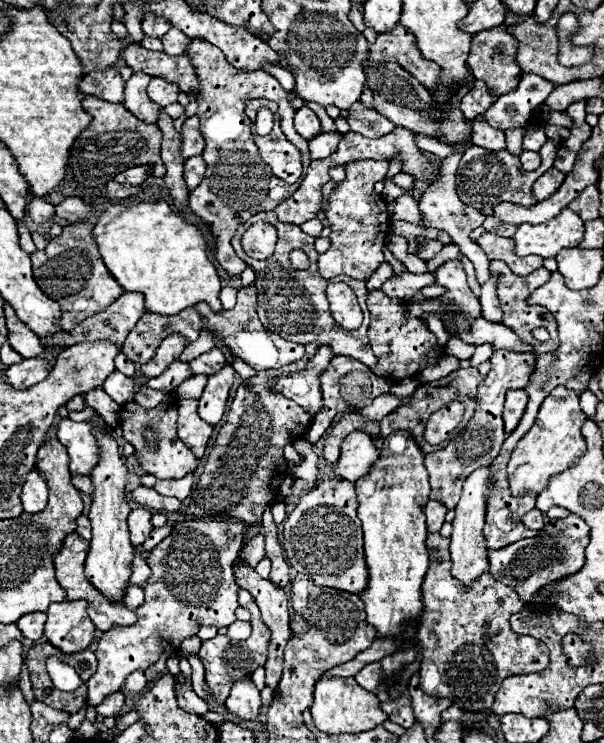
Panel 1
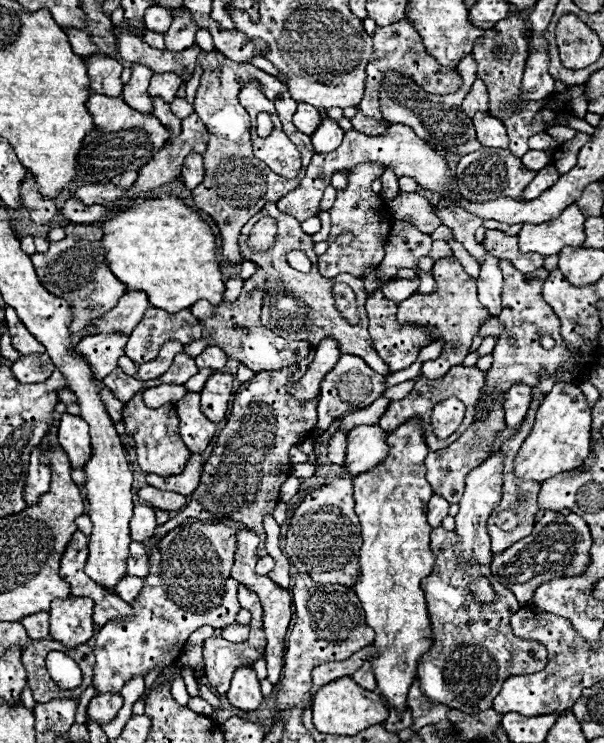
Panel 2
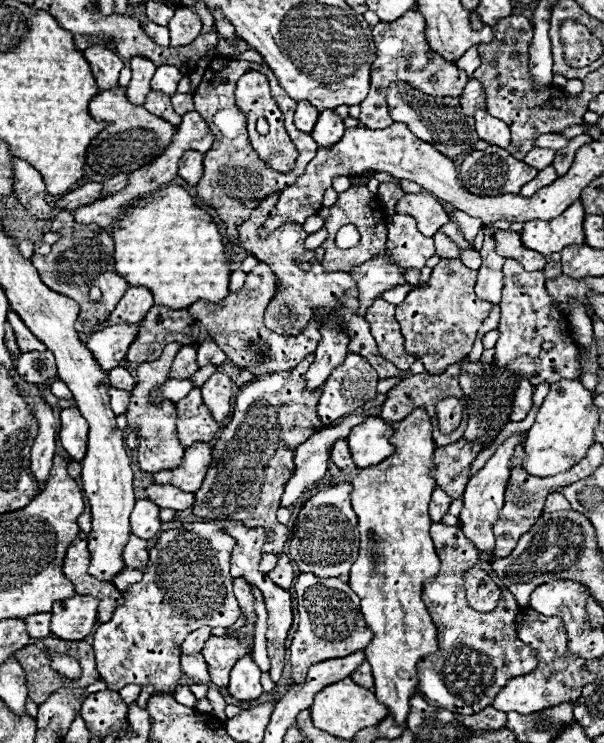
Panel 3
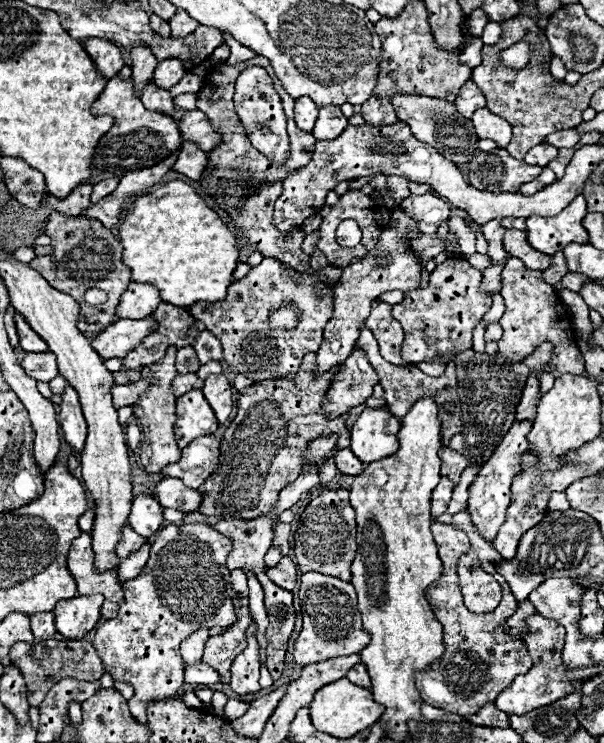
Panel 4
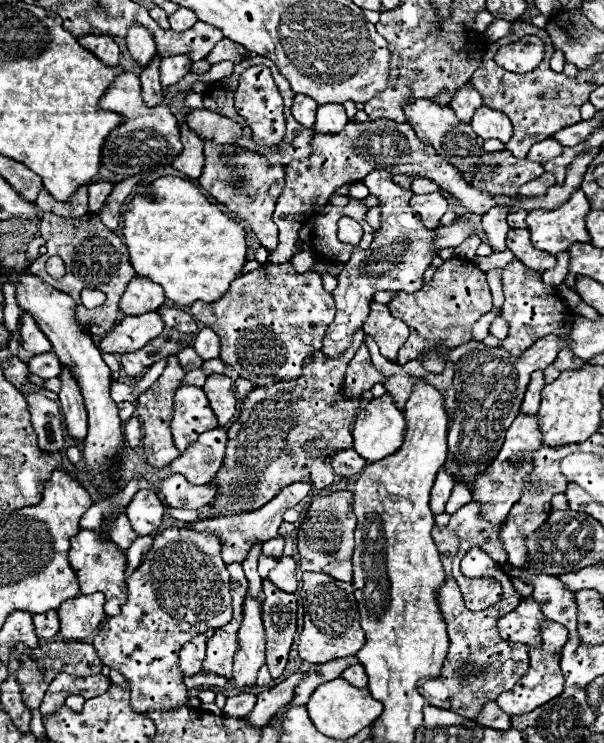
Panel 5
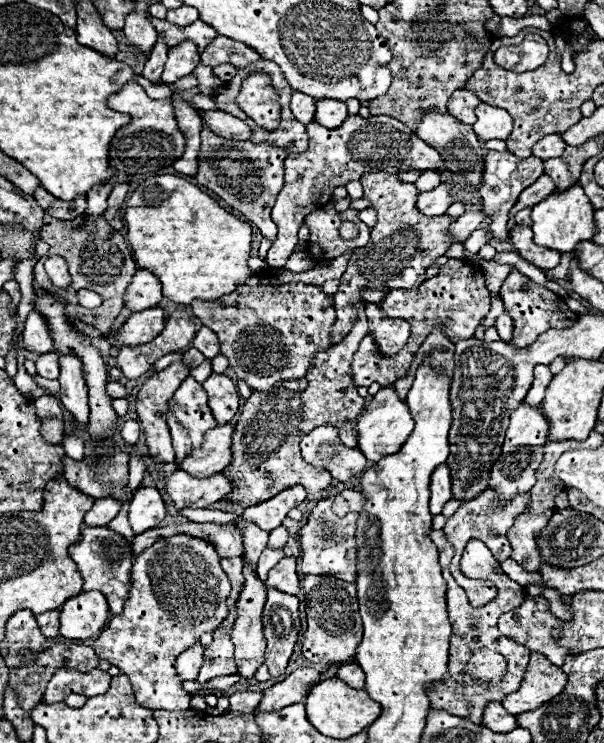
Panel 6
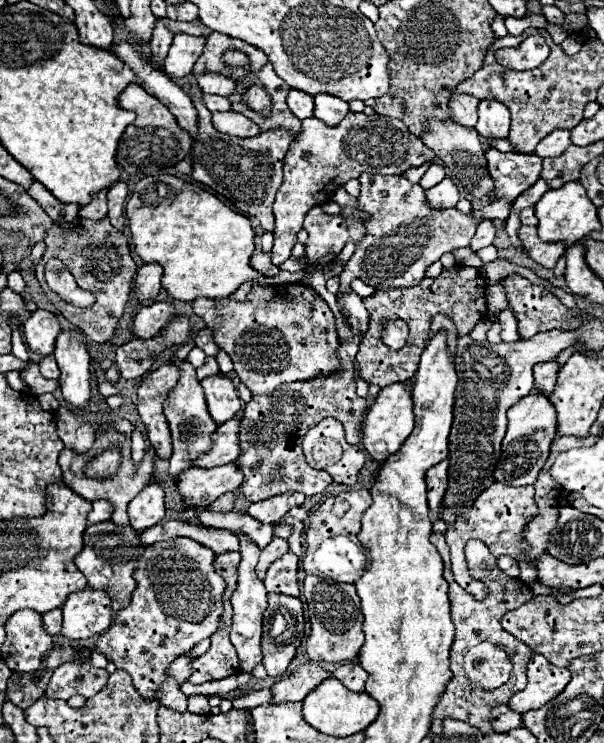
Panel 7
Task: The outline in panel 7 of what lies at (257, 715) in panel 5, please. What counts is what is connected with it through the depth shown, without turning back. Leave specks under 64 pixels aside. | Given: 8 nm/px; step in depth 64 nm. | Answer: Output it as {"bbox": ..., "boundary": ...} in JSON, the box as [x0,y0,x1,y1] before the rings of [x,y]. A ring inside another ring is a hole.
{"bbox":[270,664,330,704],"boundary":[[[302,664],[298,666],[288,678],[276,682],[272,690],[272,702],[270,704],[282,704],[282,702],[302,702],[312,688],[316,688],[320,682],[330,678],[330,672],[322,670],[316,664]]]}

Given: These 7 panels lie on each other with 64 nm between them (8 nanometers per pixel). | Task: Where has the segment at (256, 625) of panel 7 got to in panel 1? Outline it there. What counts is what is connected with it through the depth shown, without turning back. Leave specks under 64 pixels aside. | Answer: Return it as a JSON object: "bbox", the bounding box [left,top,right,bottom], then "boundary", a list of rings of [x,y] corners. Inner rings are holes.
{"bbox":[226,680,260,720],"boundary":[[[252,680],[234,682],[226,700],[226,708],[232,716],[240,720],[256,720],[260,714],[260,706],[260,692],[252,684]]]}

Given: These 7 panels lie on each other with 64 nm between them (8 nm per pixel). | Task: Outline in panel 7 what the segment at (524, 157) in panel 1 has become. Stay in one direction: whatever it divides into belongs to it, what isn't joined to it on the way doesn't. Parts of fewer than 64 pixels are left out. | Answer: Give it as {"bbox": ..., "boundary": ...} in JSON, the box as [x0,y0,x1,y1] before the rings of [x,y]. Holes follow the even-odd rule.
{"bbox":[536,130,570,158],"boundary":[[[554,130],[548,136],[544,136],[538,146],[536,146],[536,156],[544,158],[544,156],[560,156],[560,152],[564,152],[564,148],[568,148],[570,142],[570,130]]]}

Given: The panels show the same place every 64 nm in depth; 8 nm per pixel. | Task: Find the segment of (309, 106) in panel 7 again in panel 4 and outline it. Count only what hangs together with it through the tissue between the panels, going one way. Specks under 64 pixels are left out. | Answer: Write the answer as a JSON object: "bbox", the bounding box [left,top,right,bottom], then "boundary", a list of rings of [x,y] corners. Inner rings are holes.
{"bbox":[294,98,318,132],"boundary":[[[300,98],[300,100],[296,100],[294,112],[296,112],[298,128],[302,128],[304,132],[312,132],[314,122],[316,122],[316,112],[318,112],[316,104],[312,104],[312,100],[308,100],[308,98]]]}

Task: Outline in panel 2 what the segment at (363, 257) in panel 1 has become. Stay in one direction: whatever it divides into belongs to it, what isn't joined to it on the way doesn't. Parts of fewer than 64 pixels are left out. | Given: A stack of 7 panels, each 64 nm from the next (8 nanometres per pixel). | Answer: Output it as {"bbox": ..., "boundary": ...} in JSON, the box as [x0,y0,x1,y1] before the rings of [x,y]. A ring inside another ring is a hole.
{"bbox":[318,164,390,278],"boundary":[[[358,164],[356,168],[348,170],[348,186],[344,190],[336,192],[334,206],[330,208],[330,218],[332,218],[332,230],[328,236],[330,248],[326,254],[320,256],[318,260],[318,270],[326,278],[334,278],[338,274],[352,274],[356,278],[362,278],[368,268],[376,268],[384,260],[384,244],[390,234],[390,214],[386,212],[386,204],[380,194],[372,192],[372,182],[382,176],[386,166],[382,164]],[[352,232],[354,240],[348,246],[338,246],[336,236]]]}

